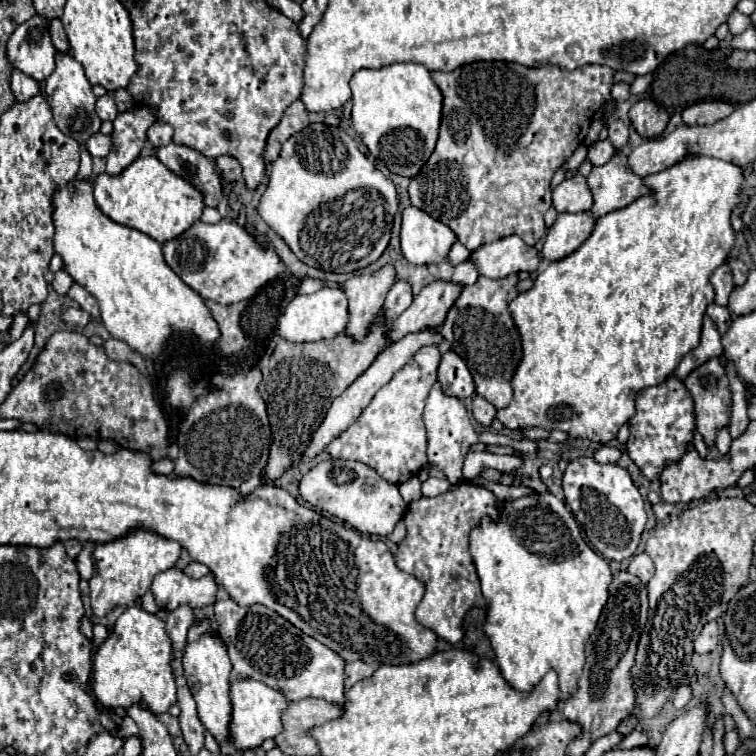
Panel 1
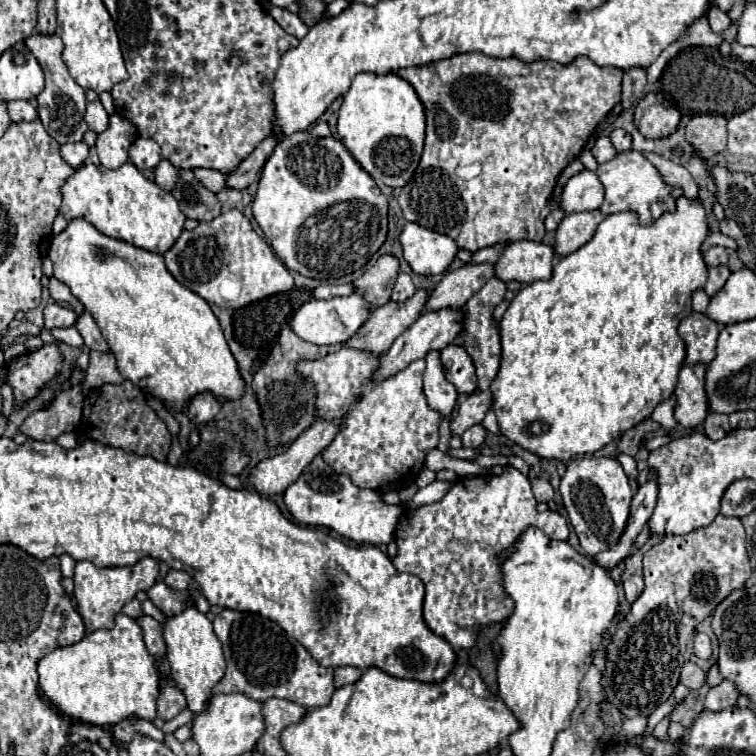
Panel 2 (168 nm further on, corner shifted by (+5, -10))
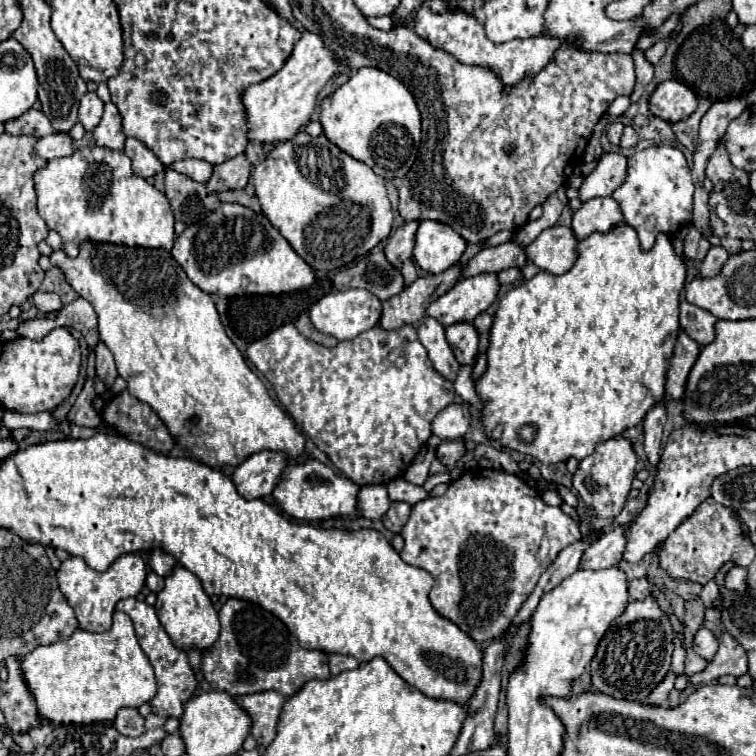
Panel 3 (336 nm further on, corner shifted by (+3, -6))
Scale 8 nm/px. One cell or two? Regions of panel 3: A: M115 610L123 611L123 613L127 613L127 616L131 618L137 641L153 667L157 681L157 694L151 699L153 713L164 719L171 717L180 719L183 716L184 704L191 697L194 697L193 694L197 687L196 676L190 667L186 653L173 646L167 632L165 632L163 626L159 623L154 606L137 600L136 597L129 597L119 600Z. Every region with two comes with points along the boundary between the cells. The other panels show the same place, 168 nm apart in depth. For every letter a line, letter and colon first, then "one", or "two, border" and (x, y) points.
A: one

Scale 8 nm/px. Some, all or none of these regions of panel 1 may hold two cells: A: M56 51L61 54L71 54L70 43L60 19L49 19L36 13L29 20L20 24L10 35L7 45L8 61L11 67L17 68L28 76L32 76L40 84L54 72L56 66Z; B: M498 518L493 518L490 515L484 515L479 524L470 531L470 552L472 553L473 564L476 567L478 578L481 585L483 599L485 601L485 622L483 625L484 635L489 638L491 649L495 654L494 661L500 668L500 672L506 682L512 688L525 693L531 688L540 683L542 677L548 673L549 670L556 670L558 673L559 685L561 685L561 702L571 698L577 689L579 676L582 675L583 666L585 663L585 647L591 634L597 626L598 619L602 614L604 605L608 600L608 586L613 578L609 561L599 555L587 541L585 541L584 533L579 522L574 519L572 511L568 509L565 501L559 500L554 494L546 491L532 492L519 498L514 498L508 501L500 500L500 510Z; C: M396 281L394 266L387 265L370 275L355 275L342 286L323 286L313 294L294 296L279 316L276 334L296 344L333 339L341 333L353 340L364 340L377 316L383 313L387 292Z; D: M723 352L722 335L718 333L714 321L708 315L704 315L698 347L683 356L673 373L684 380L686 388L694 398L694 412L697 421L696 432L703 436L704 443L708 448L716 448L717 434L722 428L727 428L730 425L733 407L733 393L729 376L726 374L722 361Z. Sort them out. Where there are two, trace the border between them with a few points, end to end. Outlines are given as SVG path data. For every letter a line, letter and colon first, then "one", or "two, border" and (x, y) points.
A: two, border (51, 19), (49, 22), (49, 36), (56, 50)
B: one
C: two, border (342, 286), (342, 291), (347, 300), (347, 321), (342, 330), (343, 332)
D: two, border (721, 358), (712, 357), (707, 359), (683, 379)

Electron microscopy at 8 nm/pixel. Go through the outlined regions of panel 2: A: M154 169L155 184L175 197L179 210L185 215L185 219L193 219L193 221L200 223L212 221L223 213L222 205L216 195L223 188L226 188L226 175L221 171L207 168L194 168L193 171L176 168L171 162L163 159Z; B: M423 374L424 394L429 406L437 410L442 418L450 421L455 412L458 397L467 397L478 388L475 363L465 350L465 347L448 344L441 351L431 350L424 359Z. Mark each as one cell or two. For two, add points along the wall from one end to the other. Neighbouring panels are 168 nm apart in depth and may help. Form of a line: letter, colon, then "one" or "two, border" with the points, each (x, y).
A: two, border (193, 171), (194, 176), (215, 195)
B: two, border (440, 351), (440, 361), (444, 369), (444, 375), (460, 396)

